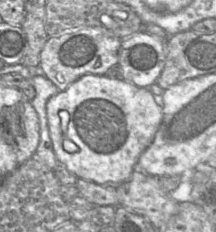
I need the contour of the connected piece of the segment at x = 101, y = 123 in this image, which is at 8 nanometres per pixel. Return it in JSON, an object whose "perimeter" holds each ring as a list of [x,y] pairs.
{"perimeter":[[[86,74],[73,82],[64,91],[59,91],[51,97],[46,104],[47,122],[53,150],[58,163],[63,164],[66,169],[78,179],[84,179],[104,186],[117,186],[129,180],[140,155],[151,145],[155,134],[163,120],[163,109],[156,103],[152,92],[148,88],[138,87],[122,78],[109,78],[105,75]]]}

